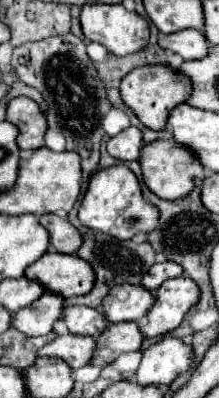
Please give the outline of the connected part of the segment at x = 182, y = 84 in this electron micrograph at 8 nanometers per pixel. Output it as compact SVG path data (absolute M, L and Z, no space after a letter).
M140 66L140 68L134 68L132 72L128 72L124 78L122 78L122 84L120 84L120 96L122 96L122 102L138 116L138 120L150 128L150 130L164 130L166 126L166 118L168 118L168 112L182 104L186 100L186 96L190 96L190 80L182 74L178 74L174 68L170 66Z

